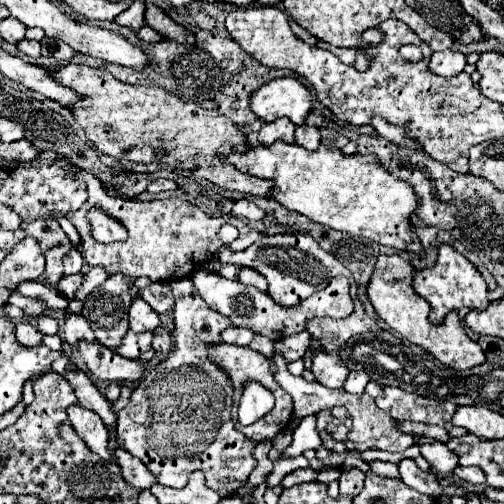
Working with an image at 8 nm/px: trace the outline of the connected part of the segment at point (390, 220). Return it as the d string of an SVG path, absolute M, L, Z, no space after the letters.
M278 142L250 148L250 152L244 154L234 152L234 156L228 156L224 162L230 162L240 172L274 180L274 200L322 226L366 236L396 250L408 250L418 256L424 254L418 236L412 232L412 214L418 206L412 186L392 176L372 154L346 156L336 146L320 146L310 152L298 144Z

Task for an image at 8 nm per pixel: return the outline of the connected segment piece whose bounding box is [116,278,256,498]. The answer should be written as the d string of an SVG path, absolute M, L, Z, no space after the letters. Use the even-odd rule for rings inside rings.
M188 278L172 280L170 286L172 286L174 300L176 300L176 304L174 304L176 348L168 360L154 366L146 374L146 378L138 382L138 386L134 388L134 392L130 396L130 402L118 412L118 426L116 426L118 442L126 452L140 458L162 486L184 488L188 482L188 476L194 470L200 470L206 476L206 484L214 492L218 492L220 498L228 498L246 484L250 472L256 468L256 460L252 456L252 450L256 444L252 440L246 440L246 436L242 436L232 424L230 380L216 364L210 364L210 360L208 360L210 344L220 344L222 330L226 330L232 324L230 324L230 320L226 320L224 316L220 316L218 312L208 308L208 304L204 304L204 300L202 300L202 296L198 296L198 290L194 288L192 280L188 280Z

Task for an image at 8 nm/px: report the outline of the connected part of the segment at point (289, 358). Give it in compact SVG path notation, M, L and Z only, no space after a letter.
M304 330L300 334L296 334L296 336L290 336L290 338L284 338L284 340L276 340L274 342L274 352L284 356L286 362L294 362L294 360L304 358L308 346L310 346L310 334Z

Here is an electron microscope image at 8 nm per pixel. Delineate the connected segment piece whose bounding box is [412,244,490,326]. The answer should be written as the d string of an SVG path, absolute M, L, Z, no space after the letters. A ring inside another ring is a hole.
M448 244L440 246L440 250L438 250L438 262L436 262L434 268L420 270L420 272L414 274L412 286L430 304L430 316L428 316L428 320L432 324L436 324L436 326L444 322L444 316L450 310L460 310L460 308L484 310L490 304L488 302L488 288L486 288L486 282L484 282L482 274L460 252L456 252Z

